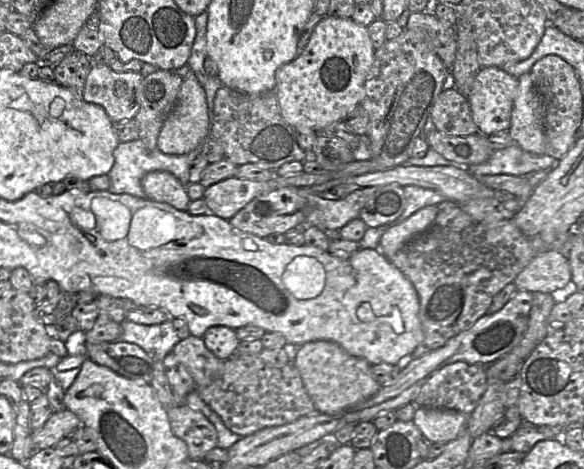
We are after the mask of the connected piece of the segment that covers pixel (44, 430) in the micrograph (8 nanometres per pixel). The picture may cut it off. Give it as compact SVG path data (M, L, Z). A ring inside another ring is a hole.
M68 409L53 412L41 429L32 431L34 451L54 447L62 438L67 437L69 432L80 425L81 421L78 416Z

